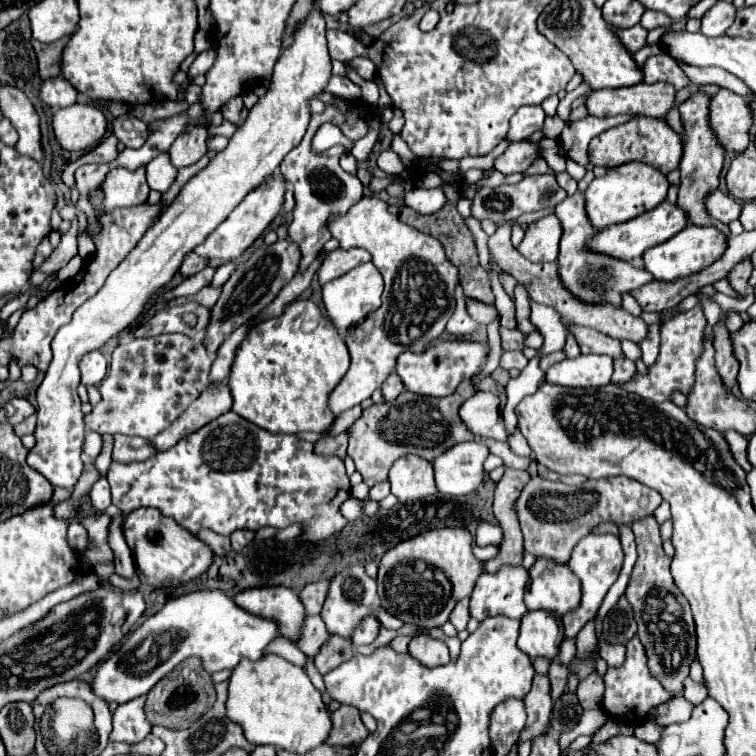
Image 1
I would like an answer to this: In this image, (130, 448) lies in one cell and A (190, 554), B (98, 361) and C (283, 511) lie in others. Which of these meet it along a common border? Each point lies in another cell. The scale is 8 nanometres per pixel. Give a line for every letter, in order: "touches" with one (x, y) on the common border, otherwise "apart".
A: apart
B: apart
C: touches (134, 461)

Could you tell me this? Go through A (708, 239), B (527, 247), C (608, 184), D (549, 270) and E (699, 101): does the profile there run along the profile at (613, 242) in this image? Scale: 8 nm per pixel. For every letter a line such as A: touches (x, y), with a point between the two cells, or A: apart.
A: touches (665, 240)
B: apart
C: touches (632, 218)
D: apart
E: touches (683, 210)

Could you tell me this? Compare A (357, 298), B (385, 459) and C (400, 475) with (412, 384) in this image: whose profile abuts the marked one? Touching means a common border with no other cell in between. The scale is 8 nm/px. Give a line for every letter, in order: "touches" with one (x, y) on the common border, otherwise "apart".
A: apart
B: touches (437, 397)
C: apart

